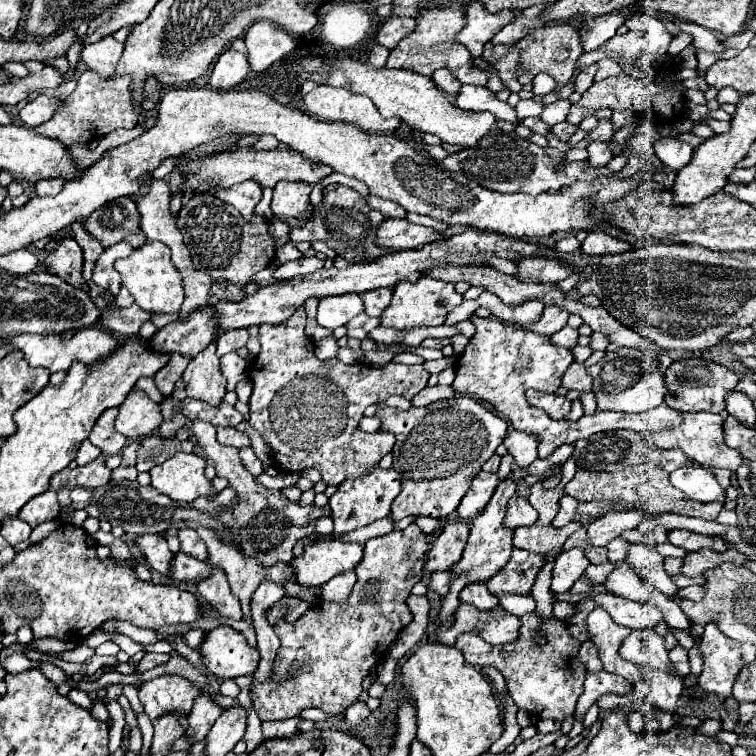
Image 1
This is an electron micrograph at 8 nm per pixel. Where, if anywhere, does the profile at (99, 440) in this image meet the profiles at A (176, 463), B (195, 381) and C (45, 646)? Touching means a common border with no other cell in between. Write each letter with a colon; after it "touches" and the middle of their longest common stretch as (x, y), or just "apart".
A: apart
B: apart
C: apart

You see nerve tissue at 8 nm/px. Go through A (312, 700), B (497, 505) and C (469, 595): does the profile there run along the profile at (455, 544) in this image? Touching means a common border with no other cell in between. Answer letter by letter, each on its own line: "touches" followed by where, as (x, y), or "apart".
A: touches (429, 547)
B: touches (463, 549)
C: apart

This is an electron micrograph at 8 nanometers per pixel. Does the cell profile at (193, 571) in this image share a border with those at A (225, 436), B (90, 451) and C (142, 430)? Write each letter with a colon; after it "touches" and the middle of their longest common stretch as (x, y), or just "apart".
A: apart
B: apart
C: apart

